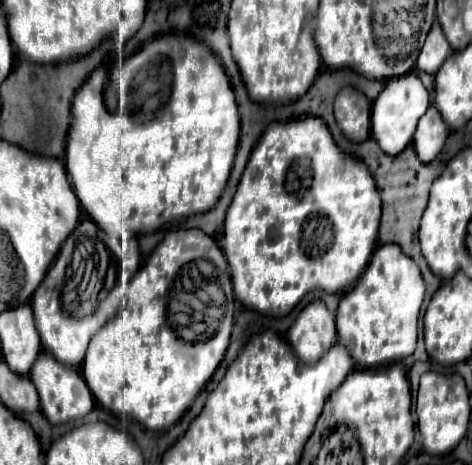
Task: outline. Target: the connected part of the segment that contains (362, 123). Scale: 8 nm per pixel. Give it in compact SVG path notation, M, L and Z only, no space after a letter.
M344 87L336 97L334 115L340 131L352 143L362 143L370 137L370 103L364 93Z

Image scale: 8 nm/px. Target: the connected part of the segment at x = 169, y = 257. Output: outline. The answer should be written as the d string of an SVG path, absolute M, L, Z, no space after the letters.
M182 228L167 232L146 265L134 275L134 281L130 281L126 307L92 337L82 363L82 377L103 408L110 409L117 416L133 419L152 431L170 429L180 421L184 411L194 403L198 391L208 383L208 377L214 375L230 339L230 315L218 333L206 343L184 341L168 325L166 293L178 271L194 259L212 261L222 285L230 287L226 259L206 233L200 229Z

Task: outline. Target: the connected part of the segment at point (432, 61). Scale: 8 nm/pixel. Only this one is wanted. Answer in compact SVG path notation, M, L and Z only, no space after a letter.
M438 23L432 25L428 37L426 37L426 43L420 51L420 57L416 61L416 67L428 75L434 75L442 63L446 61L446 57L452 53L446 37L442 37L442 29Z

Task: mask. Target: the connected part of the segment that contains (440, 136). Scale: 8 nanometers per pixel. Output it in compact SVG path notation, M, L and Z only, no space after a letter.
M430 105L426 115L420 119L414 135L414 151L418 159L422 163L432 163L440 155L446 137L448 137L448 127L442 121L436 107Z

